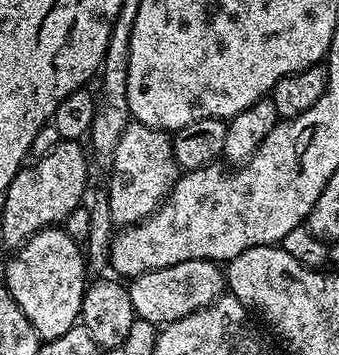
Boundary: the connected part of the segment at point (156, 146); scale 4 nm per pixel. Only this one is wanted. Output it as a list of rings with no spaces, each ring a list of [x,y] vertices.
[[[132,123],[125,127],[114,153],[110,154],[111,178],[105,181],[109,211],[114,224],[130,227],[147,220],[162,205],[181,176],[173,155],[172,134],[162,129]]]

